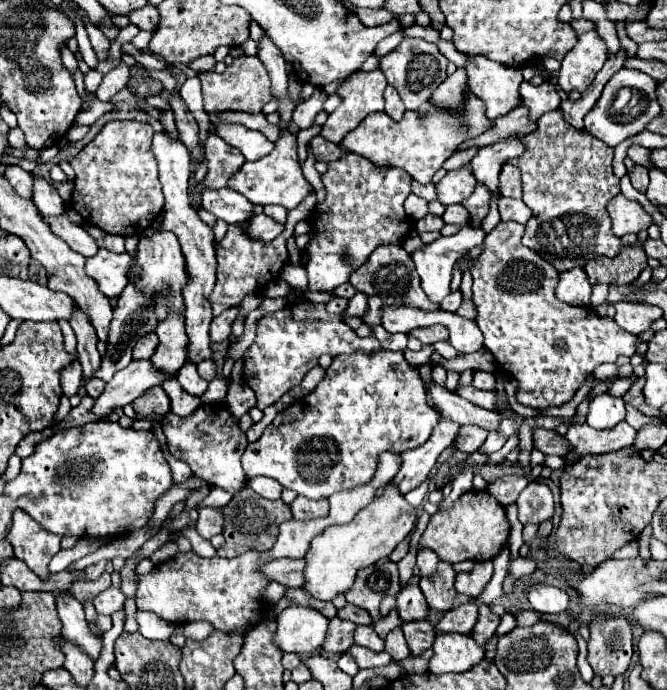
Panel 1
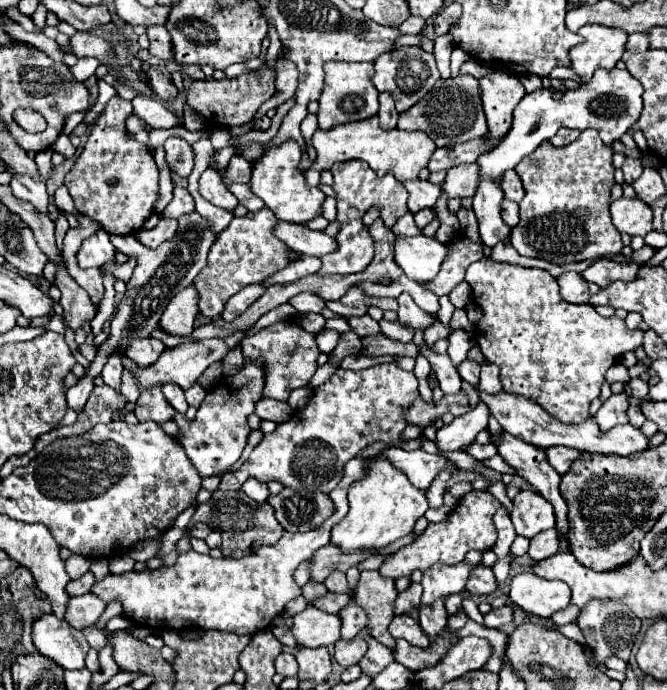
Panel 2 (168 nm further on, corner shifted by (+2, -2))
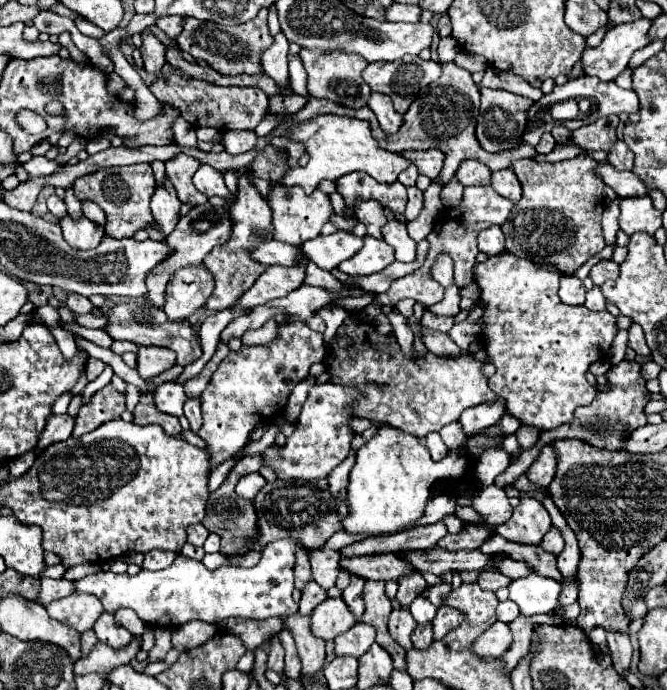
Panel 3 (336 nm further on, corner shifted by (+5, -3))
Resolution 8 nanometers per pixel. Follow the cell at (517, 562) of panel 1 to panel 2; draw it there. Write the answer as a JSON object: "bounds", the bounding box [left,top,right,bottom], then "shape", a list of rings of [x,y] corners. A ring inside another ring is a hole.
{"bounds":[529,528,559,560],"shape":[[[555,528],[551,530],[545,530],[541,534],[537,534],[533,540],[531,540],[531,546],[529,546],[529,556],[531,560],[543,560],[547,556],[553,556],[557,554],[559,550],[559,534]]]}

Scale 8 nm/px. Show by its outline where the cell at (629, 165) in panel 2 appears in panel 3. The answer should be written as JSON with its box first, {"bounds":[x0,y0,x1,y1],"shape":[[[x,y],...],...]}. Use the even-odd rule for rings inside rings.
{"bounds":[608,141,634,171],"shape":[[[618,141],[608,153],[608,163],[612,167],[616,167],[618,171],[632,171],[634,169],[634,153],[630,153],[630,149],[624,141]]]}

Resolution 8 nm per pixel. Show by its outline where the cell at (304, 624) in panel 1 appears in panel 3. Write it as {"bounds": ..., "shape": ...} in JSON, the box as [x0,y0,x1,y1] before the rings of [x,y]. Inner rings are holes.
{"bounds":[310,597,356,641],"shape":[[[338,597],[338,599],[326,599],[322,605],[318,605],[310,615],[310,623],[312,633],[316,637],[332,641],[334,637],[346,633],[346,629],[350,629],[356,621],[350,609],[346,609],[342,597]]]}

